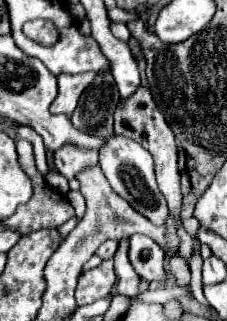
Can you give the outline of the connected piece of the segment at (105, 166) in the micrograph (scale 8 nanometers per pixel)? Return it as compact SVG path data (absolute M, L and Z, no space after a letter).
M113 133L111 137L105 139L103 149L99 149L99 165L101 165L107 181L111 183L113 191L117 195L121 195L135 211L143 213L155 225L163 225L167 221L167 213L169 213L167 201L157 187L155 173L153 173L153 157L147 149L143 149L133 139Z

